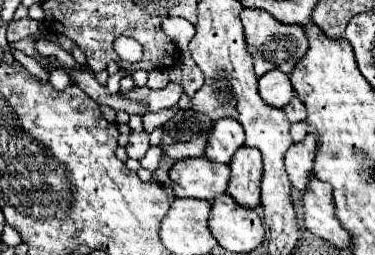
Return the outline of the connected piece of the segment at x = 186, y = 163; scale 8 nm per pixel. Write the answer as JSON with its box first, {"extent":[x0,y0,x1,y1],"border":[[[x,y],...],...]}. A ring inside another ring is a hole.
{"extent":[168,158,230,200],"border":[[[188,158],[174,162],[168,174],[176,196],[212,200],[216,194],[226,192],[230,166],[208,158]]]}

